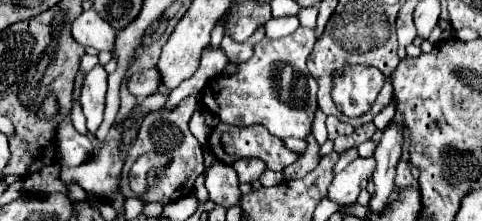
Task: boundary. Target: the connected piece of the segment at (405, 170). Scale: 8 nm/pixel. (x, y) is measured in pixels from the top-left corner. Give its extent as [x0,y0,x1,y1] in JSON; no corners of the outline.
[394,161,414,187]

